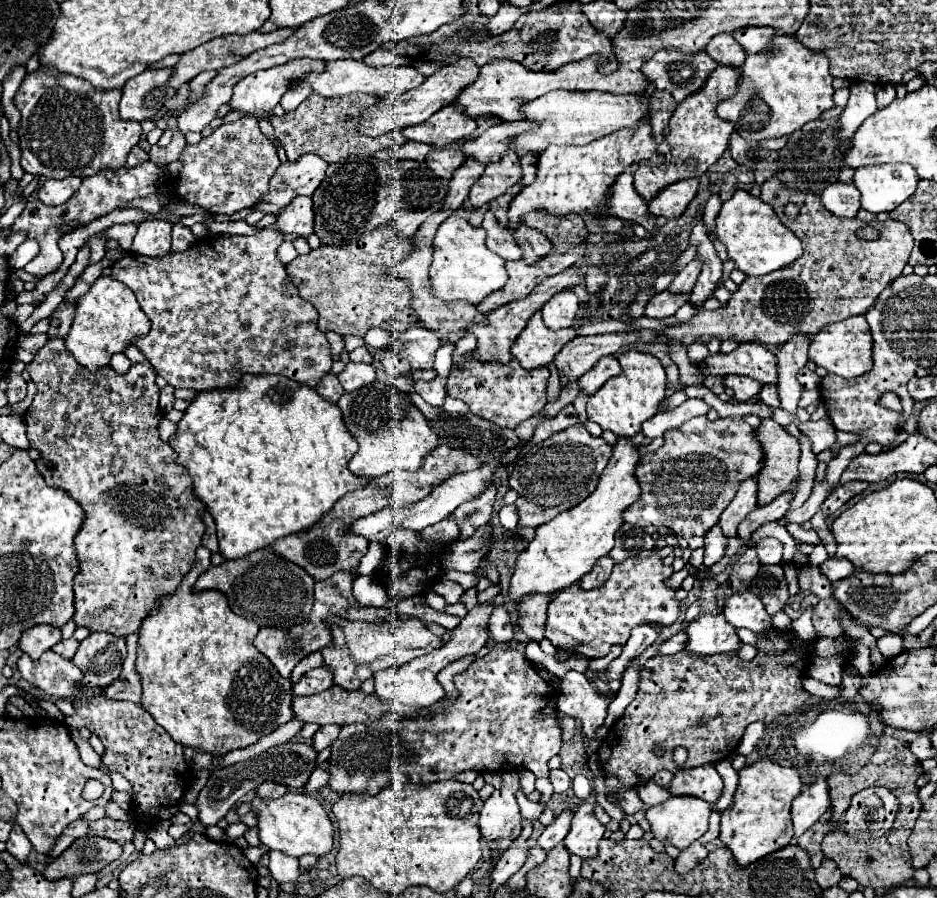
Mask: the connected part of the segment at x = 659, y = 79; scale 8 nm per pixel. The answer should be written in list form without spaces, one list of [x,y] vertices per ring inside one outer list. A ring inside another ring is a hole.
[[[667,48],[659,50],[651,60],[645,60],[641,72],[651,78],[657,90],[667,90],[677,102],[681,102],[687,94],[699,90],[707,74],[717,66],[719,64],[715,64],[715,60],[705,52],[685,54],[677,48]]]

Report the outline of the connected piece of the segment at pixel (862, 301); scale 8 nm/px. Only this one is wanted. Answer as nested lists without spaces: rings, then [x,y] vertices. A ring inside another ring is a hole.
[[[769,178],[763,182],[761,186],[761,198],[771,204],[779,216],[779,220],[791,228],[795,232],[795,236],[803,242],[803,254],[791,264],[791,266],[783,266],[763,278],[745,278],[745,282],[731,294],[729,302],[723,304],[717,310],[701,310],[697,312],[689,322],[683,324],[675,324],[675,326],[665,326],[663,334],[655,334],[655,330],[639,330],[637,332],[621,332],[621,334],[597,334],[597,336],[577,336],[571,342],[567,342],[562,350],[556,355],[554,362],[561,374],[563,384],[575,378],[581,378],[585,372],[589,372],[595,362],[607,354],[617,354],[621,348],[625,346],[633,346],[635,342],[683,342],[685,346],[691,346],[693,342],[703,342],[707,344],[709,340],[717,338],[717,340],[737,340],[737,342],[759,342],[759,344],[767,344],[767,346],[781,346],[785,342],[789,342],[793,336],[807,336],[807,334],[817,334],[821,330],[821,326],[831,324],[831,322],[839,322],[843,318],[849,316],[857,316],[857,314],[865,314],[871,304],[875,302],[875,298],[881,294],[883,288],[887,288],[901,272],[903,266],[909,260],[911,248],[913,248],[913,236],[907,224],[903,222],[895,222],[895,220],[873,220],[869,222],[869,226],[879,230],[879,238],[877,240],[863,240],[857,236],[857,230],[867,226],[865,222],[857,220],[857,218],[841,218],[831,214],[823,204],[819,194],[803,194],[799,190],[787,190],[781,186],[781,182],[777,178]],[[795,202],[799,206],[799,216],[795,220],[789,220],[783,214],[785,204]]]

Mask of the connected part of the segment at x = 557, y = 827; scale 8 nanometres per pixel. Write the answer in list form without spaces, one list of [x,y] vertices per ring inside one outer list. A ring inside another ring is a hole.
[[[565,808],[559,816],[555,816],[555,820],[553,820],[549,826],[545,826],[545,830],[543,830],[543,834],[539,836],[537,844],[543,846],[545,850],[551,850],[553,846],[557,846],[557,844],[567,836],[573,814],[575,814],[575,808]]]

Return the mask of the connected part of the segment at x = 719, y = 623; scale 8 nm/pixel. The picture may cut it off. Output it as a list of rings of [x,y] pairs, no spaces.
[[[703,614],[693,620],[685,630],[687,652],[695,654],[717,654],[733,652],[739,648],[739,636],[723,614]]]

